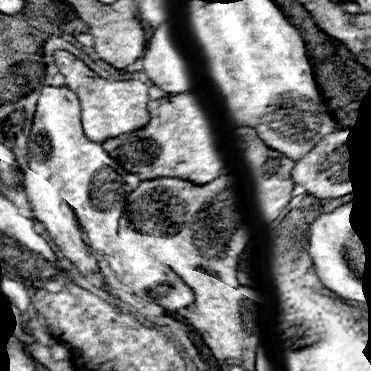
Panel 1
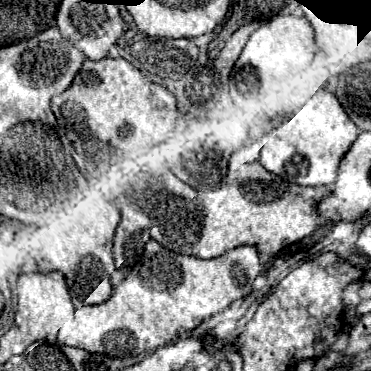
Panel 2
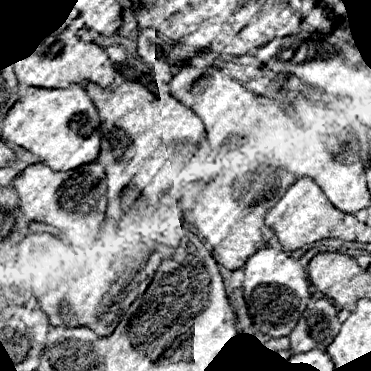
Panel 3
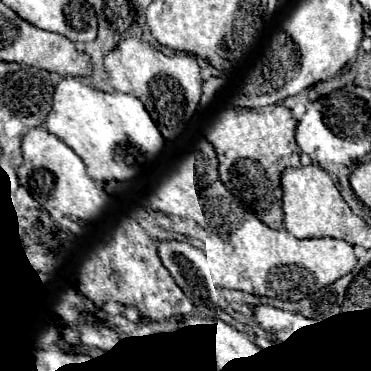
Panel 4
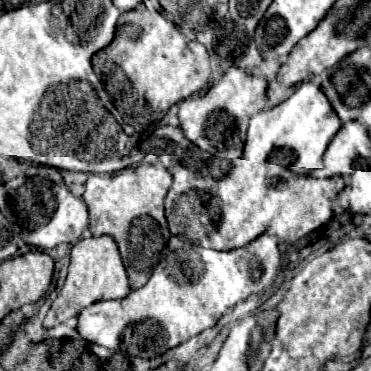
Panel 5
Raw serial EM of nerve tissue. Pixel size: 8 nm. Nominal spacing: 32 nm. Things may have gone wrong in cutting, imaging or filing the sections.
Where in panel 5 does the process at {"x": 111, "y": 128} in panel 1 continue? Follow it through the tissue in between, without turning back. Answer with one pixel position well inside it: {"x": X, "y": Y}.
{"x": 96, "y": 274}

